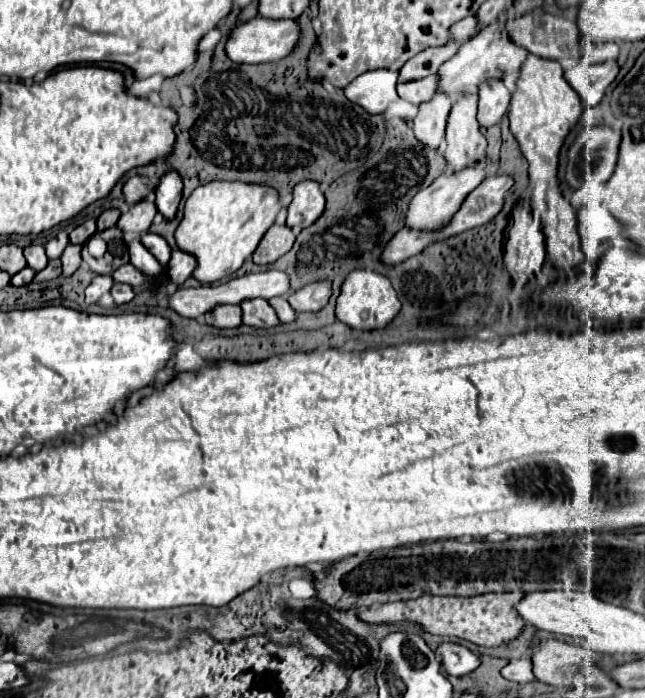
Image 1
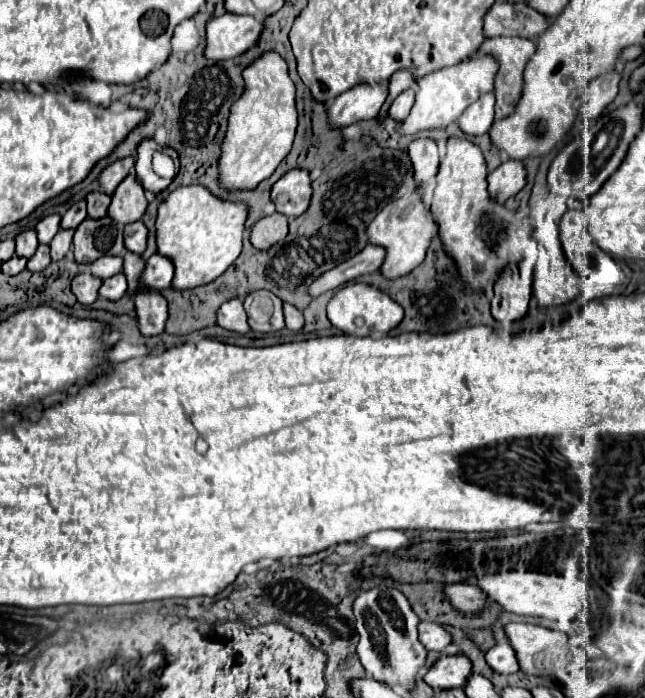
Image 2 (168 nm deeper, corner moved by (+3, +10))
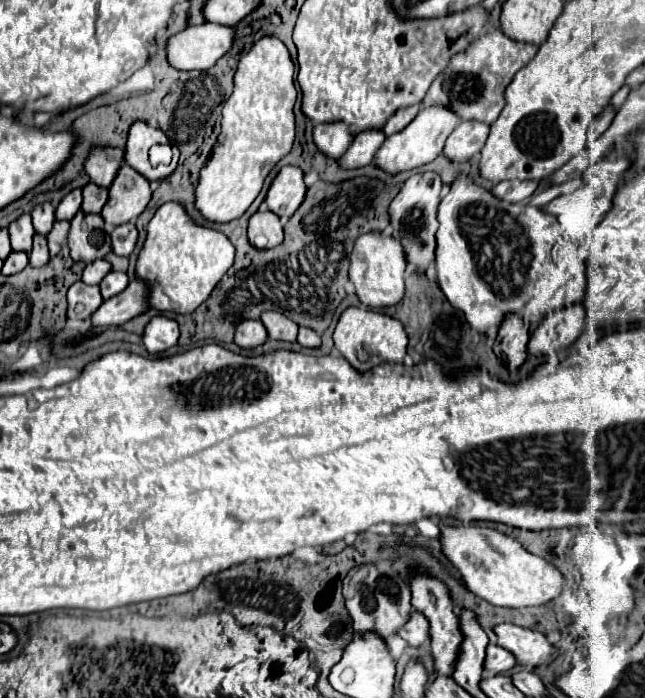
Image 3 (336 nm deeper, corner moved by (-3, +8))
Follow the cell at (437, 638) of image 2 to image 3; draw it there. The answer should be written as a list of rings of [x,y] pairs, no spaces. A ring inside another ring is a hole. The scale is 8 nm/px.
[[[410,611],[410,619],[398,629],[398,635],[412,647],[420,647],[420,645],[424,645],[424,641],[430,639],[428,621],[422,619],[422,615],[418,611]]]

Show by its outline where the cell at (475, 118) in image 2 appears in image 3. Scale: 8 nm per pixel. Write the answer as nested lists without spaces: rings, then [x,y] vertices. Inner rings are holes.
[[[464,121],[446,139],[442,155],[454,163],[470,161],[472,157],[476,157],[480,153],[482,145],[486,143],[486,135],[488,135],[486,123]]]

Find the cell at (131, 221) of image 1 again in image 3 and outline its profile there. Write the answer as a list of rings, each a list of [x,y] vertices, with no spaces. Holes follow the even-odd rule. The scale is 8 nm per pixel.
[[[124,163],[118,169],[114,183],[108,187],[108,201],[100,215],[110,227],[136,221],[148,205],[150,195],[152,191],[148,179]]]

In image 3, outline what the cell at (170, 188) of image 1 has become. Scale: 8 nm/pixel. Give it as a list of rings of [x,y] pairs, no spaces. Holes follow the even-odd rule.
[[[136,121],[134,125],[130,125],[128,129],[128,137],[126,137],[126,149],[124,149],[124,161],[134,167],[138,173],[142,173],[148,181],[156,181],[156,179],[164,179],[168,177],[178,163],[178,151],[174,149],[174,157],[168,165],[150,165],[148,161],[148,149],[154,143],[168,143],[166,135],[158,135],[162,133],[158,127],[152,127],[150,123],[144,121]]]

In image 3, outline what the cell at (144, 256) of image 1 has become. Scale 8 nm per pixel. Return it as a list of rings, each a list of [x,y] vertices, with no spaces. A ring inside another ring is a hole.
[[[156,315],[144,331],[144,345],[150,355],[164,353],[178,341],[178,323],[166,315]]]

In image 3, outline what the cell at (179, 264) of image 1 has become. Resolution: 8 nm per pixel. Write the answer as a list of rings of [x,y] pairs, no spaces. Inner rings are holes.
[[[132,279],[126,291],[106,299],[98,307],[98,311],[90,319],[92,327],[86,331],[86,335],[96,335],[98,327],[122,325],[146,309],[148,309],[146,307],[146,285],[138,279]]]

